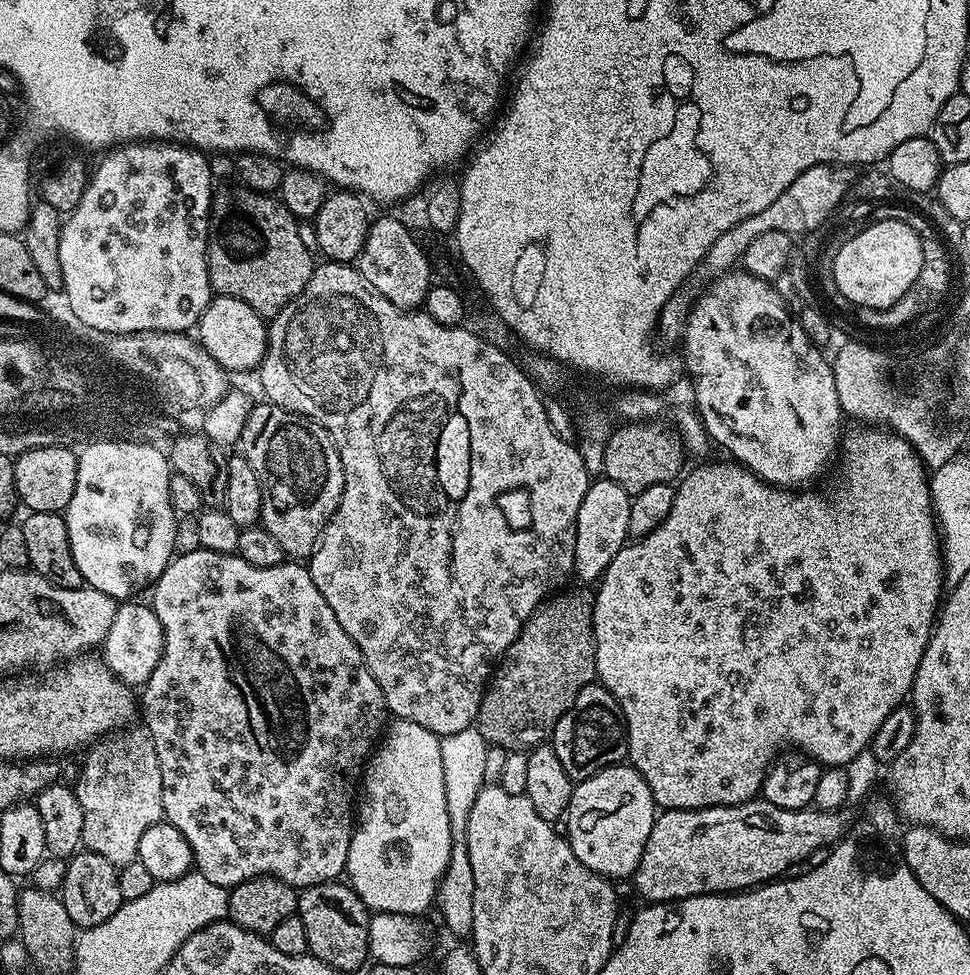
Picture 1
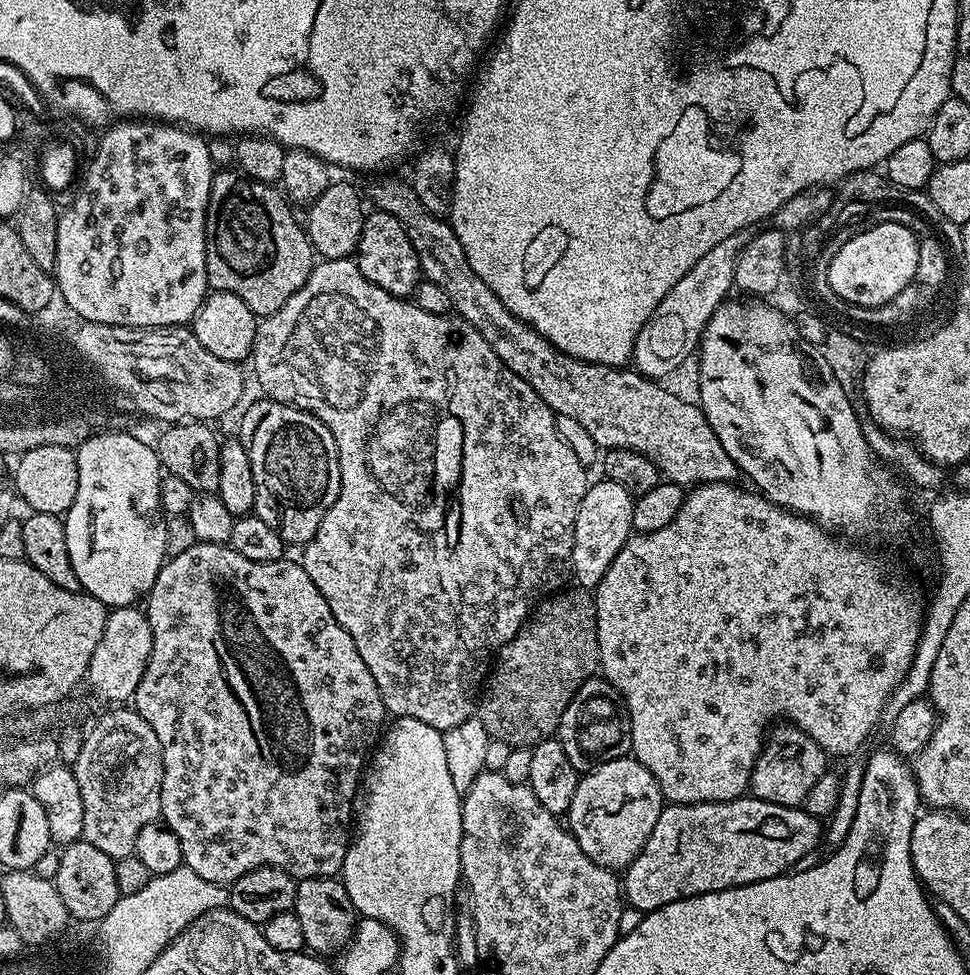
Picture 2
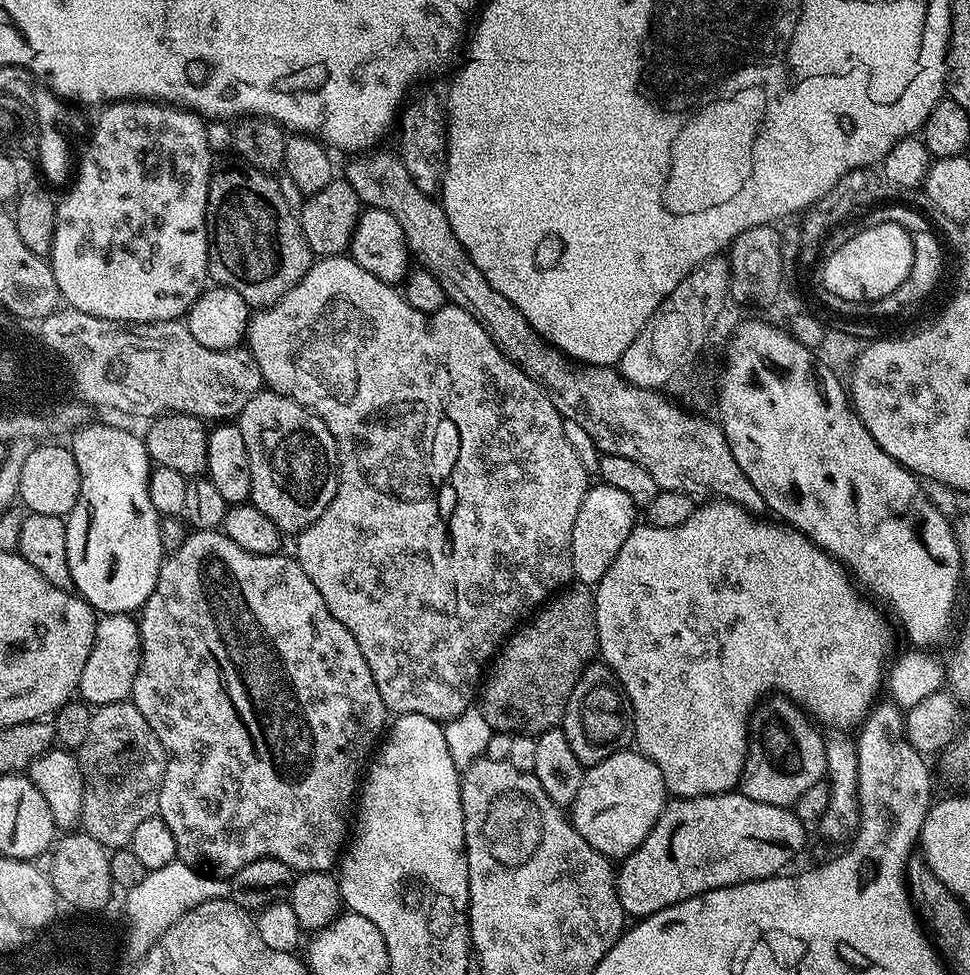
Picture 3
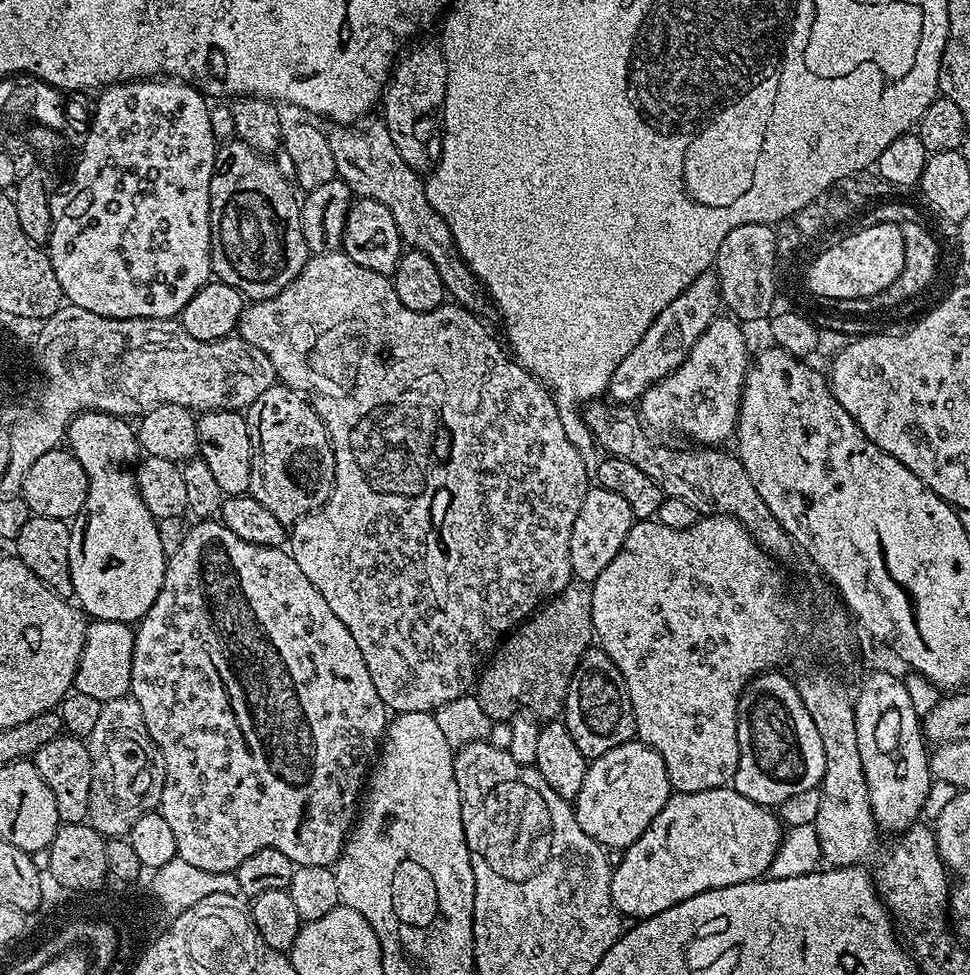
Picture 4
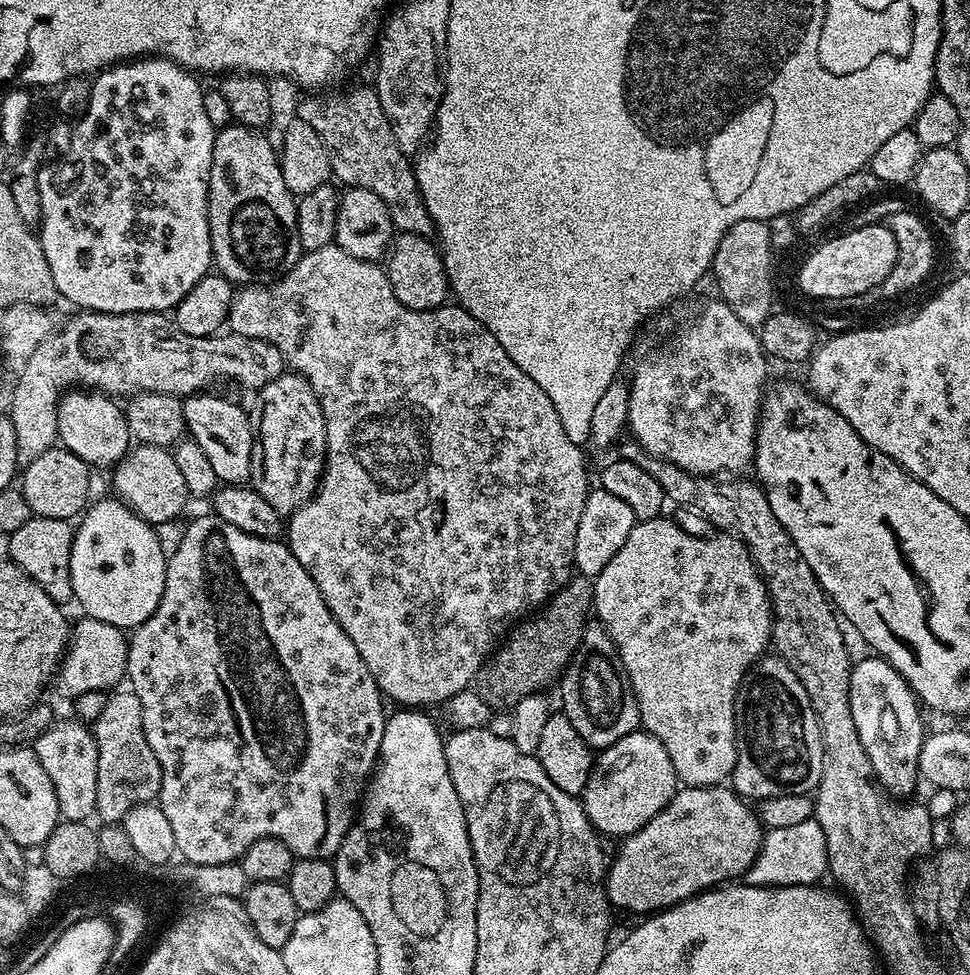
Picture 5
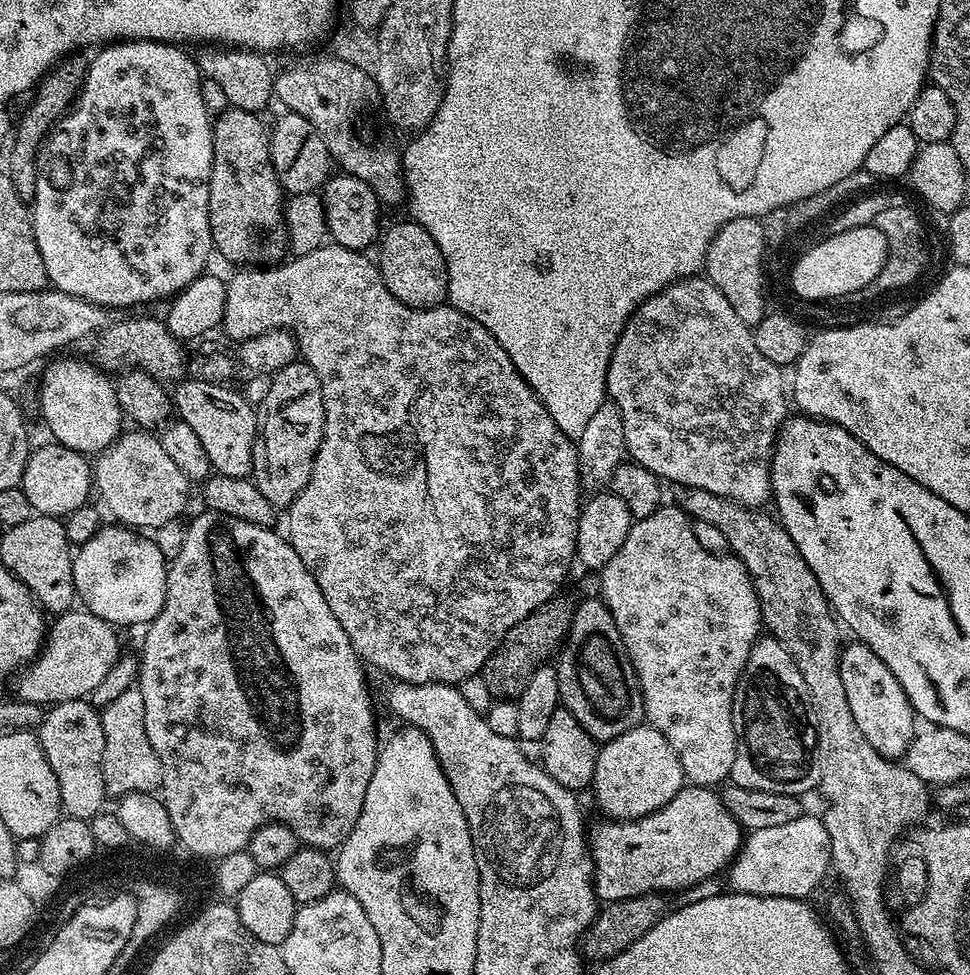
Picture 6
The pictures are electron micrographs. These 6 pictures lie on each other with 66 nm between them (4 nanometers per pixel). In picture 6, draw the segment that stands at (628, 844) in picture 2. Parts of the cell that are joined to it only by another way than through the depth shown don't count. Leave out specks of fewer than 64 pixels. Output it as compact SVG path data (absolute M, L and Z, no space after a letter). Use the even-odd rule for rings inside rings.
M650 726L626 730L618 738L607 741L596 753L596 769L590 792L596 795L596 804L612 822L641 820L656 812L685 787L682 762L674 754L674 746Z

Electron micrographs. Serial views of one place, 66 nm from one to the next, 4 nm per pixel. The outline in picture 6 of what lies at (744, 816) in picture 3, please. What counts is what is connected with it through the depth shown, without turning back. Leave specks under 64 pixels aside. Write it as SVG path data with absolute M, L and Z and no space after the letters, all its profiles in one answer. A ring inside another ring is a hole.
M685 786L681 788L678 794L674 794L674 798L670 802L666 802L666 806L662 806L656 812L651 812L649 816L644 816L641 820L621 820L619 822L603 822L604 824L591 825L590 831L587 833L588 847L592 854L592 866L594 869L594 883L596 886L597 897L601 901L625 900L626 898L634 898L635 896L645 896L651 892L661 894L669 894L668 892L680 892L683 888L692 888L695 884L703 882L707 876L716 876L720 871L727 869L740 852L742 845L742 829L740 823L730 814L730 810L722 799L719 791L712 788L701 788L699 786Z

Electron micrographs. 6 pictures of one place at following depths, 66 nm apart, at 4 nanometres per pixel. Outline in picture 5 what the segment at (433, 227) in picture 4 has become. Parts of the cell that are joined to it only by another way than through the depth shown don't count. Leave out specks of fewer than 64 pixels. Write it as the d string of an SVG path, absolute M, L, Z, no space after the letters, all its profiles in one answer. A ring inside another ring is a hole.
M375 87L352 88L337 96L308 94L296 108L295 115L302 122L314 126L318 138L328 151L332 176L341 180L341 185L374 190L390 210L392 227L397 233L413 232L431 237L434 229L432 219L418 190L413 161L394 142L390 122L378 102Z

